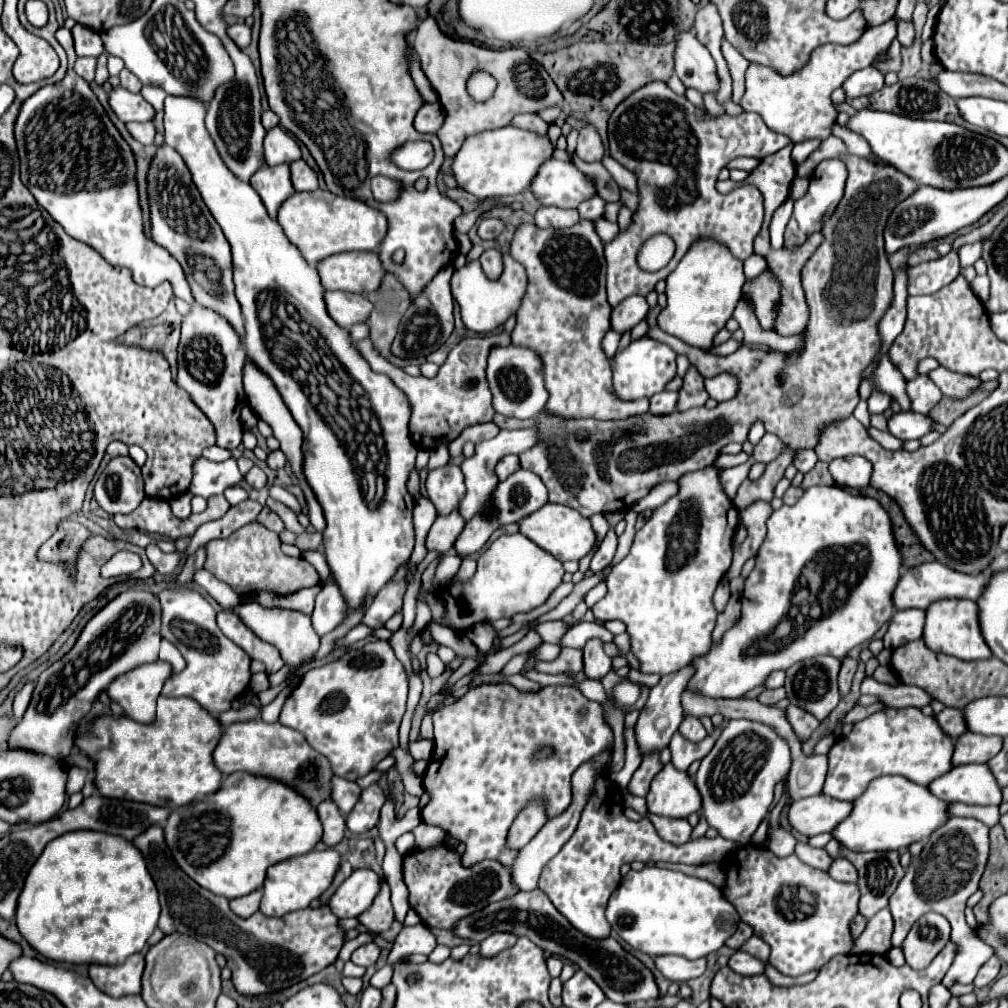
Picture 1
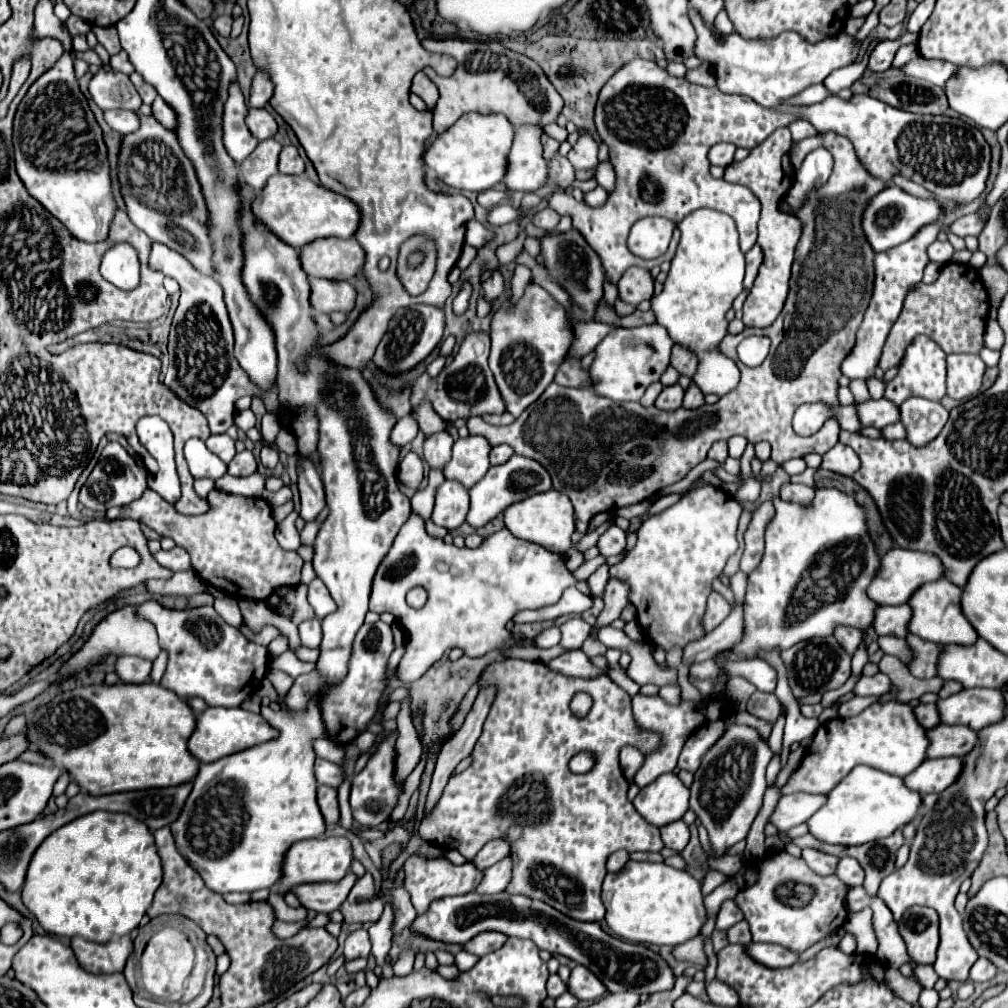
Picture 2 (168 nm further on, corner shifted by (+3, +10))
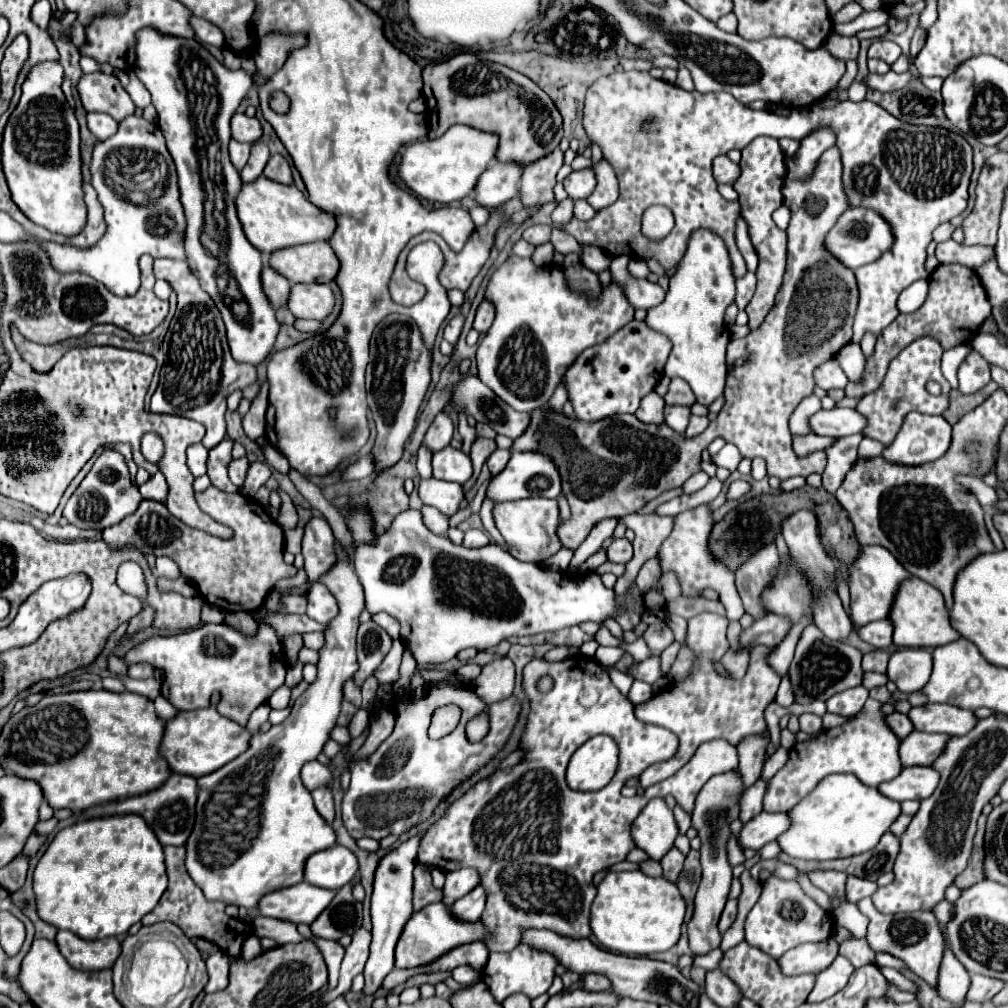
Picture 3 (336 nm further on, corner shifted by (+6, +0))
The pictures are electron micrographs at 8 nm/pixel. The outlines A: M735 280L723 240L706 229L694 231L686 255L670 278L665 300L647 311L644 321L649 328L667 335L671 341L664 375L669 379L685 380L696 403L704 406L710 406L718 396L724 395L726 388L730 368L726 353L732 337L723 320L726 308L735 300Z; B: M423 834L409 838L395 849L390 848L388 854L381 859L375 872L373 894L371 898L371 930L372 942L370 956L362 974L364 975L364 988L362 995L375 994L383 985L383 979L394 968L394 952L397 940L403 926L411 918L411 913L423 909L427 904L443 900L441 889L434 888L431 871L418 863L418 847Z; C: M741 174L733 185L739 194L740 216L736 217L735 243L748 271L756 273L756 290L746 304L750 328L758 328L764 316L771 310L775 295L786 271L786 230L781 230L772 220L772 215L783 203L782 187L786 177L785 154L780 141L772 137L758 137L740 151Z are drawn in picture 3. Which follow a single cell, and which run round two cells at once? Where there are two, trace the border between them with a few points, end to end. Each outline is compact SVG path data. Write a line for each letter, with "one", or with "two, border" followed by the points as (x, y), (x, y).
A: one
B: two, border (417, 862), (413, 869), (411, 905), (414, 910)
C: two, border (740, 215), (747, 226), (748, 238), (756, 253), (756, 272)

